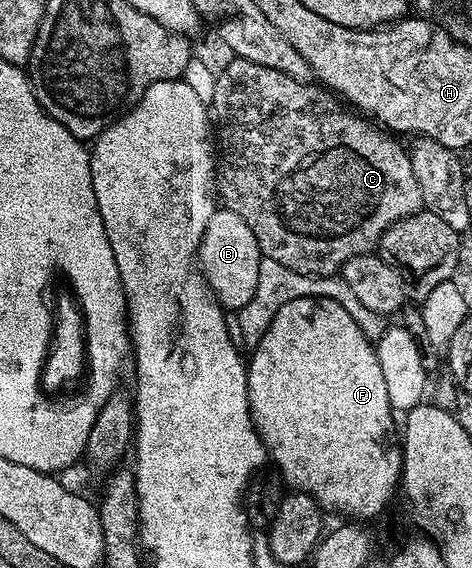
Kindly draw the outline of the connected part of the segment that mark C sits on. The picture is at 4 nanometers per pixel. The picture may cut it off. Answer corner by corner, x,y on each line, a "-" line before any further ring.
236,57
230,58
230,60
225,67
225,72
216,76
217,84
211,104
211,111
215,116
215,139
219,144
219,174
215,179
215,187
219,192
220,202
222,199
225,202
222,204
228,210
239,213
239,217
243,217
243,221
247,221
251,233
255,233
255,241
264,258
279,261
279,265
287,265
287,269
295,269
295,273
336,276
345,263
351,261
351,257
376,252
383,233
391,225
395,225
395,221
408,215
414,215
416,211
425,207
423,193
419,189
419,181
415,181
415,169
409,160
409,151
406,144
404,147
397,140
400,138
394,137
384,126
378,125
372,118
350,109
332,90
326,89
316,82
296,80
295,77
288,76
279,69
268,68
267,65
256,64
254,61

